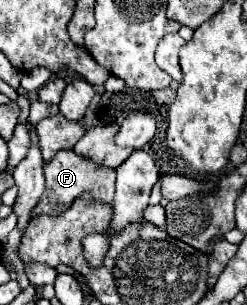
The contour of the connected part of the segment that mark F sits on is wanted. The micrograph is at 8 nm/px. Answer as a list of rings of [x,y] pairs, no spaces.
[[[59,150],[49,162],[43,164],[45,174],[45,192],[41,194],[37,206],[33,208],[33,216],[49,214],[59,216],[65,212],[77,198],[83,194],[91,194],[95,202],[111,204],[115,194],[115,170],[113,168],[95,168],[95,164],[87,164],[87,160],[81,160],[81,156],[75,156],[73,150]]]

